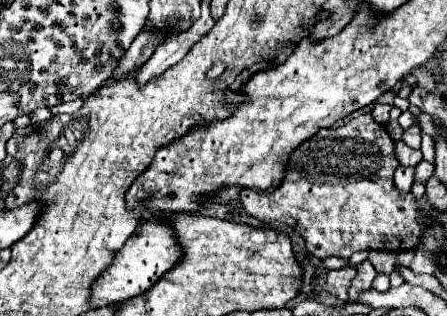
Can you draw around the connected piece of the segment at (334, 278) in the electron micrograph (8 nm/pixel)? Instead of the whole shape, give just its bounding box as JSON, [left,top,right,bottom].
[326,268,356,300]

